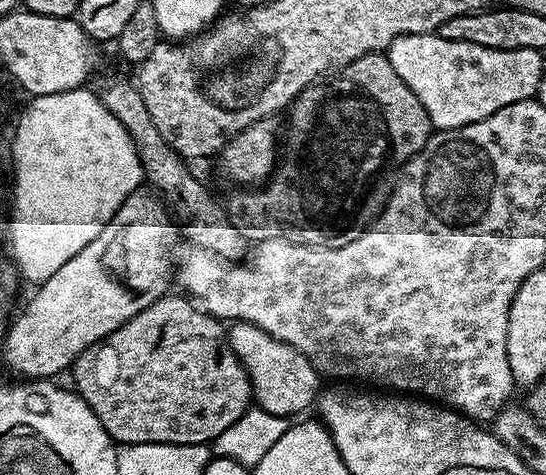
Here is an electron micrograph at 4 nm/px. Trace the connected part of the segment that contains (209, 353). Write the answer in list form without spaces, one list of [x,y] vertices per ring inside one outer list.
[[[167,294],[152,302],[152,306],[128,318],[124,326],[81,352],[73,362],[73,387],[92,414],[100,418],[115,445],[209,445],[251,407],[250,375],[238,361],[238,355],[230,349],[227,329],[185,295],[174,295]]]

